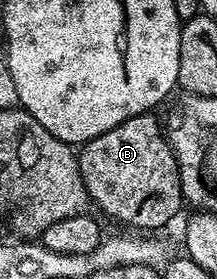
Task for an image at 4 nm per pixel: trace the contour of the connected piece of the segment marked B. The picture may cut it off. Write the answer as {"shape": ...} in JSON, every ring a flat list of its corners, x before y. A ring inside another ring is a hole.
{"shape":[[145,114,128,118,126,122,122,122,118,126,114,126,114,130,106,130,106,134,98,134,98,138,89,140,87,144,79,149,78,159,80,161,80,177,88,191,88,199,93,205,96,204,109,216,112,220,117,220,120,224,125,224,128,230,152,230,148,228,164,228,176,215,180,212,180,204,182,205,182,193,180,190,180,167,176,164,176,155,173,154,172,148,168,144,168,138,164,135,161,121,155,120,155,115]]}

